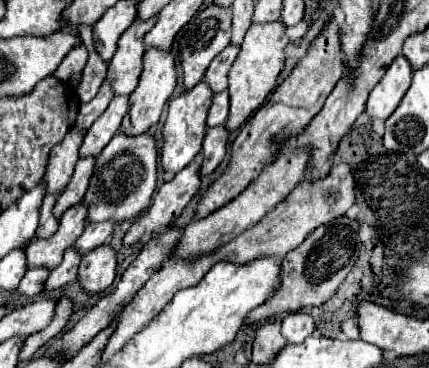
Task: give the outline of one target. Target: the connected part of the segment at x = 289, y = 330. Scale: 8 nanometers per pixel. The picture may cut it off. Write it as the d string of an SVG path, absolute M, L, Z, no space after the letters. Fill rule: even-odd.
M296 311L284 317L282 335L288 343L302 343L314 331L314 319L306 311Z

